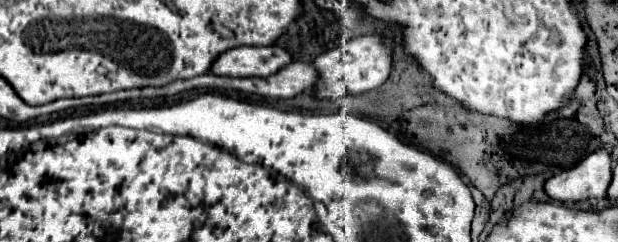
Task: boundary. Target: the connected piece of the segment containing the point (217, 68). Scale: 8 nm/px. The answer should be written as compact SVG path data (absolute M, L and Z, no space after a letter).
M277 45L233 47L213 61L209 73L225 77L267 77L287 63L291 63L291 55Z

